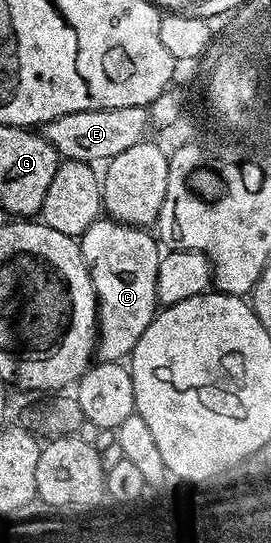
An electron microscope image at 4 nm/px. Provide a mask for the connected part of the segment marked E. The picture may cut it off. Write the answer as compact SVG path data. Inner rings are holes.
M120 106L119 108L101 108L100 110L80 110L76 114L64 114L41 125L41 135L54 147L62 160L79 160L85 164L97 165L98 160L109 162L116 154L124 154L128 146L143 143L145 132L150 128L150 114L140 106Z

